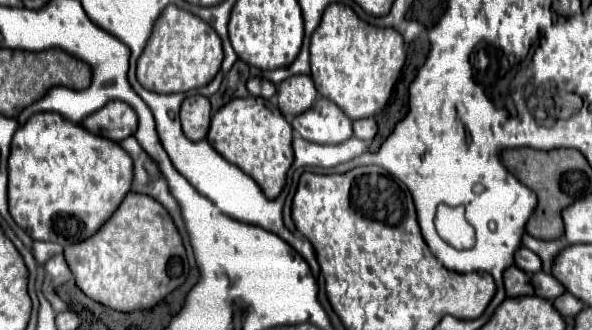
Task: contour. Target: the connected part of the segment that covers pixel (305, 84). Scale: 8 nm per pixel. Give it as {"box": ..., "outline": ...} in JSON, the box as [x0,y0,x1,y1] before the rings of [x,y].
{"box":[277,75,317,117],"outline":[[[293,75],[277,87],[277,105],[285,117],[307,111],[317,97],[317,89],[309,75]]]}

